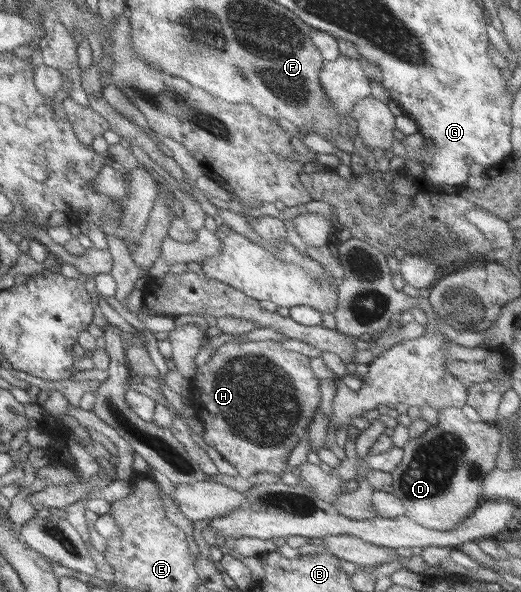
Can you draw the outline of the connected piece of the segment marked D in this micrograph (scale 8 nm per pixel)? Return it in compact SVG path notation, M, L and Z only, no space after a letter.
M450 407L438 411L438 423L422 436L408 440L402 462L391 472L392 494L402 501L404 515L418 525L428 529L450 530L456 528L478 507L481 501L481 484L491 469L495 468L495 459L502 441L501 431L495 424L469 421L461 409Z

